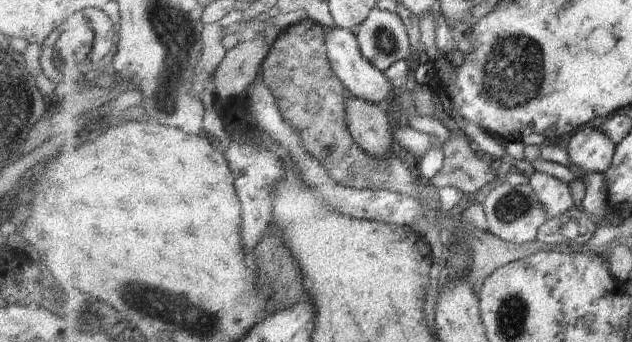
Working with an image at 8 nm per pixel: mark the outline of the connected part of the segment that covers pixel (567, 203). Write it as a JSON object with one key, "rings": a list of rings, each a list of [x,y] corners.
{"rings":[[[539,171],[532,173],[530,180],[532,182],[529,185],[534,190],[534,196],[549,219],[566,214],[575,207],[567,184],[562,184],[556,178]]]}

